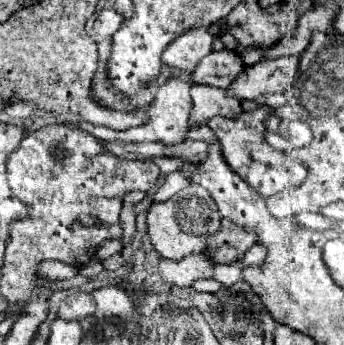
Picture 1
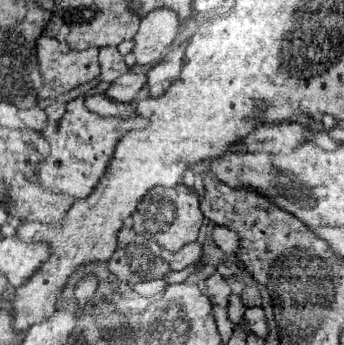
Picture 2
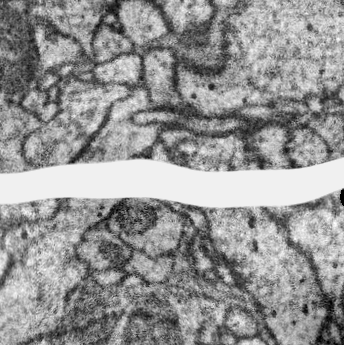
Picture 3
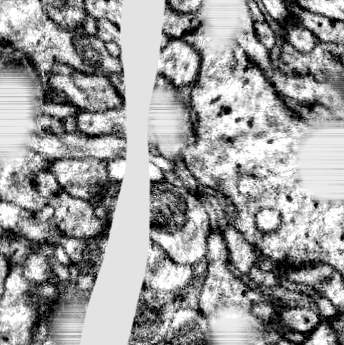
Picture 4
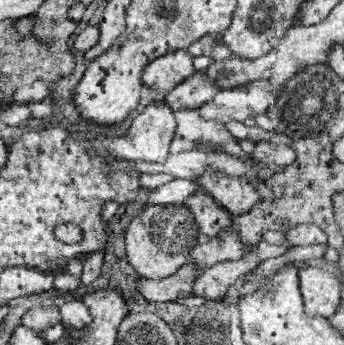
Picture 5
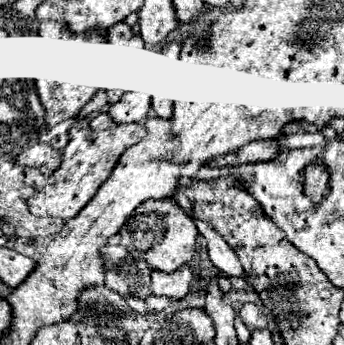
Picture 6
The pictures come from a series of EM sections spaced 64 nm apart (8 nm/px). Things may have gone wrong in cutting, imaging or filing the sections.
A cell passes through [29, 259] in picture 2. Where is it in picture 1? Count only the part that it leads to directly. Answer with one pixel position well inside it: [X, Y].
[342, 258]

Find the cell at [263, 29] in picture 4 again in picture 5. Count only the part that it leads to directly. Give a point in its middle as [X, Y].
[84, 41]

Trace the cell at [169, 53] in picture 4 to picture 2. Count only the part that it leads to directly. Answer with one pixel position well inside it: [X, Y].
[158, 30]

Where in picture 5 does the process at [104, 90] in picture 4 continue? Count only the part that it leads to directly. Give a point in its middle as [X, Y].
[254, 99]

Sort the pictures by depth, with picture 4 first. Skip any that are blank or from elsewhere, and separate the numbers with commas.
4, 5, 1, 3, 6, 2

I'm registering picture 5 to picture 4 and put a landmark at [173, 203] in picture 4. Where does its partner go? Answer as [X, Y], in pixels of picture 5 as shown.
[162, 225]

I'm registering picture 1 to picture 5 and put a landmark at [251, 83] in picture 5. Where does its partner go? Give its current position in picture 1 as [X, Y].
[267, 63]

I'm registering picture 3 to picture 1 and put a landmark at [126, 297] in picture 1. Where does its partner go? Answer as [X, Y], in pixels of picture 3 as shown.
[199, 309]

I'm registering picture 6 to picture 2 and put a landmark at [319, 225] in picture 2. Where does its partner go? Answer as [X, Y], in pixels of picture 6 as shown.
[303, 240]

